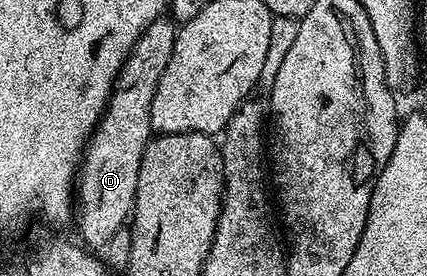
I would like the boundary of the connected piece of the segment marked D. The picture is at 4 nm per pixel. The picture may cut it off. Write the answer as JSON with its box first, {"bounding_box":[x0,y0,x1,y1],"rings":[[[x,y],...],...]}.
{"bounding_box":[73,16,176,248],"rings":[[[161,16],[141,32],[137,44],[129,52],[125,64],[121,68],[119,77],[115,79],[115,86],[111,90],[111,98],[107,102],[101,120],[95,125],[87,147],[83,149],[83,161],[77,175],[77,201],[73,206],[73,222],[79,225],[79,234],[83,237],[82,245],[87,248],[102,248],[116,232],[124,229],[135,209],[135,193],[137,192],[137,176],[141,172],[141,156],[145,152],[148,142],[153,137],[151,129],[151,105],[153,96],[157,92],[157,84],[169,64],[169,56],[173,56],[176,23],[170,17]]]}

